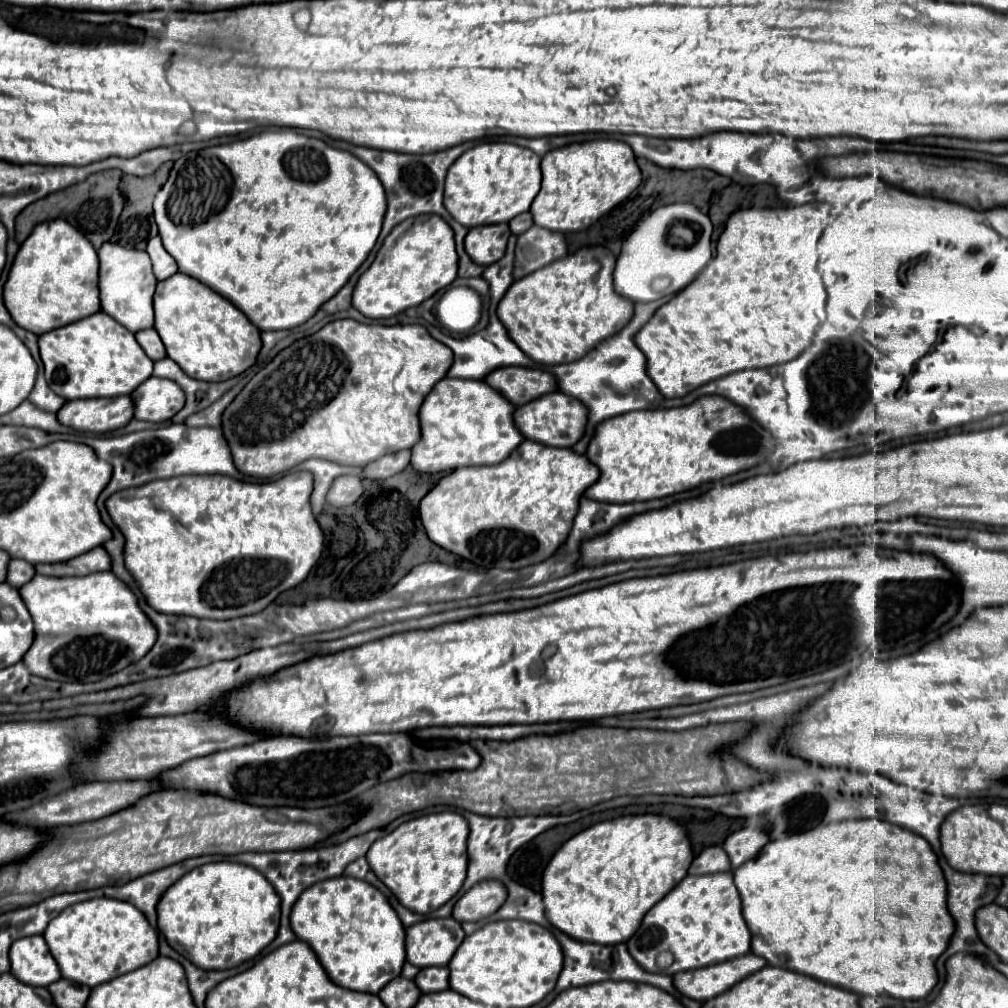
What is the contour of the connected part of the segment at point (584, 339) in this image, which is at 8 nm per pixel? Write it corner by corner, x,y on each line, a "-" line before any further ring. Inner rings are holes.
582,247
576,253
514,281
498,305
498,317
512,341
536,363
560,365
582,359
582,355
594,349
600,341
616,335
632,319
634,303
614,291
614,263
616,257
606,247

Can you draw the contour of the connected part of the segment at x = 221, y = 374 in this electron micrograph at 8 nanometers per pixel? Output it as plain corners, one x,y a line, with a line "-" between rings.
176,273
166,281
160,281
154,295
156,325
168,357
180,365
180,369
200,381
226,381
256,363
262,349
260,329
254,327
238,307
226,297
218,295
204,283
184,273

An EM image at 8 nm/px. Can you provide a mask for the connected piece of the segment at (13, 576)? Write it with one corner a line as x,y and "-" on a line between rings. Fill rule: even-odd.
12,559
10,565
8,565
6,583
10,583
10,585
16,587
16,589
20,589
20,587
26,585
34,575
36,575
34,565
30,565
30,563
22,561
22,559

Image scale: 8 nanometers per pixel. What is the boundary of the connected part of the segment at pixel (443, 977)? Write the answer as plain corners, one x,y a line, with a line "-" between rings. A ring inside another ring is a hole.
424,967
416,975
416,985
420,987
422,993
434,993
434,991
444,991
450,987
448,983
448,967

